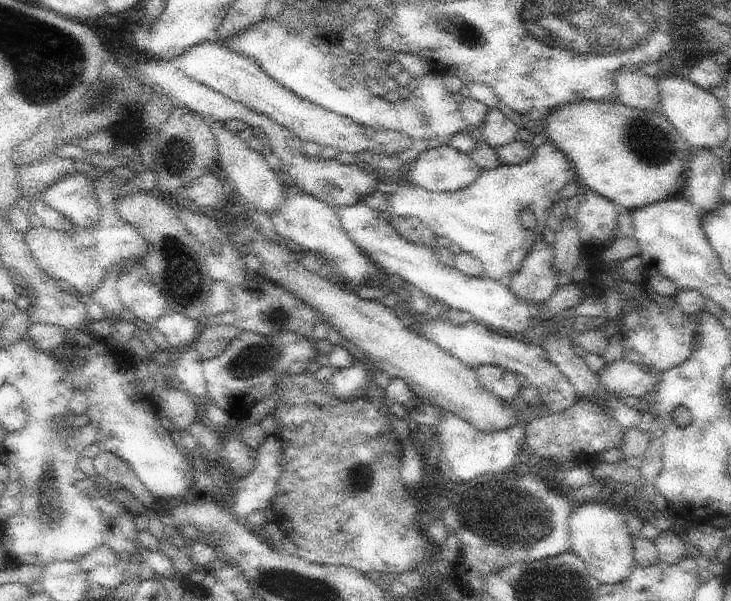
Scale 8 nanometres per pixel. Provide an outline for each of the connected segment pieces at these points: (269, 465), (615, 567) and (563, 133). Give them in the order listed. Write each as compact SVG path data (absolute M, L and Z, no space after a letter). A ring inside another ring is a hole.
M278 434L268 435L265 443L256 451L254 468L243 477L238 477L233 480L231 486L234 488L236 502L232 507L237 519L244 525L247 524L246 518L255 510L264 510L270 508L273 503L276 491L279 485L279 480L282 472L283 463L283 445Z
M619 497L615 501L584 501L574 505L570 517L570 538L573 552L588 567L589 573L601 584L616 584L632 574L636 559L633 555L633 537L620 511Z
M624 65L615 72L614 84L618 91L615 101L581 100L555 108L544 120L547 140L570 159L583 190L601 194L619 209L633 211L681 194L691 167L693 150L659 110L658 81L638 65Z

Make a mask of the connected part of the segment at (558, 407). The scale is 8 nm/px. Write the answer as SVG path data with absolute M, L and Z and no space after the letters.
M404 294L399 300L397 313L401 318L420 335L435 342L440 348L453 354L464 364L473 369L482 365L498 365L507 368L514 374L524 376L528 383L538 389L541 395L540 402L547 406L548 412L562 412L577 401L578 394L575 386L562 374L556 363L552 362L544 347L535 345L524 338L494 330L474 319L461 324L455 324L448 317L443 318L439 314L436 319L426 319L424 315L411 311L411 304L407 298L407 294Z

